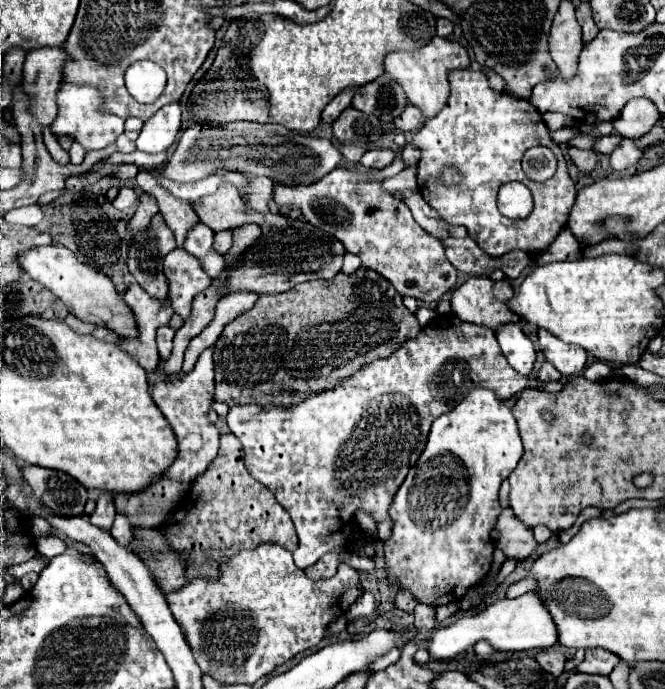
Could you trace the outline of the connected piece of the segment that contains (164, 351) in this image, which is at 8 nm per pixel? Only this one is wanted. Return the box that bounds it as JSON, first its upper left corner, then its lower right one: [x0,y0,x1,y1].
[156,325,174,359]

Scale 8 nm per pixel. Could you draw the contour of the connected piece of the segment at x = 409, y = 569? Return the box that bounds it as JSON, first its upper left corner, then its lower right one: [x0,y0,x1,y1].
[384,387,522,605]

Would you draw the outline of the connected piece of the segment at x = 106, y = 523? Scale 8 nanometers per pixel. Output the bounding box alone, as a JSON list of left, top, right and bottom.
[90,491,116,529]

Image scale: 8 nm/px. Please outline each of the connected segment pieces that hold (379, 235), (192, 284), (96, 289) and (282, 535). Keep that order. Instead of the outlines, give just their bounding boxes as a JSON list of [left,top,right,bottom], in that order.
[[274,167,456,303],[164,249,212,321],[16,243,136,337],[164,433,298,561]]

